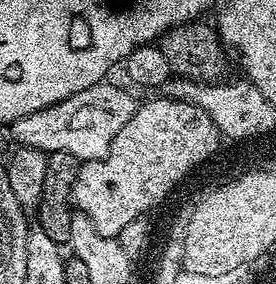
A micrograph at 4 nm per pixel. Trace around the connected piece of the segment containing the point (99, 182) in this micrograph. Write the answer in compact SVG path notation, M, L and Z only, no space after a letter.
M172 97L142 102L131 121L115 133L109 152L102 159L90 159L78 166L72 206L87 216L97 234L112 237L126 220L162 199L175 182L179 163L185 167L202 156L214 158L217 139L217 126L195 105Z

